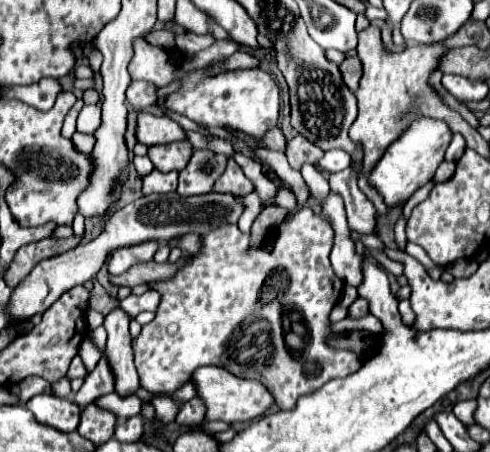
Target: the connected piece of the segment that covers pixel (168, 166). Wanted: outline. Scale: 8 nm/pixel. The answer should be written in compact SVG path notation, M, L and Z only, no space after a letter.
M175 141L171 145L155 145L149 147L149 159L155 169L167 171L181 171L193 155L193 147L189 141Z

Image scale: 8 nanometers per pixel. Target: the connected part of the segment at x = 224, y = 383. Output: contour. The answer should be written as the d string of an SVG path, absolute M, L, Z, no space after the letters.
M199 367L191 375L191 383L195 385L197 397L205 405L205 421L245 423L261 417L267 411L267 407L273 403L269 391L261 383L255 383L253 379L239 379L219 367Z

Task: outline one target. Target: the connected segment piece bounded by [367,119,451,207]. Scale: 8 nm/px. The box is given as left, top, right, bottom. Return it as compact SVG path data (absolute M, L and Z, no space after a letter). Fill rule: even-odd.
M417 119L395 143L391 143L391 147L387 147L385 155L369 171L369 185L383 197L387 207L397 207L399 203L407 201L419 187L433 179L435 169L443 161L449 139L451 129L447 123L435 119Z

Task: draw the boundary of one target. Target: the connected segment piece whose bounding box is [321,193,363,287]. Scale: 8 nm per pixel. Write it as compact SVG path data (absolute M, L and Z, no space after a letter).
M329 193L325 203L321 203L321 209L327 217L331 217L331 227L335 233L335 241L331 249L333 271L335 275L339 275L339 279L345 285L359 287L363 281L363 257L355 251L355 243L349 239L343 201L335 193Z

